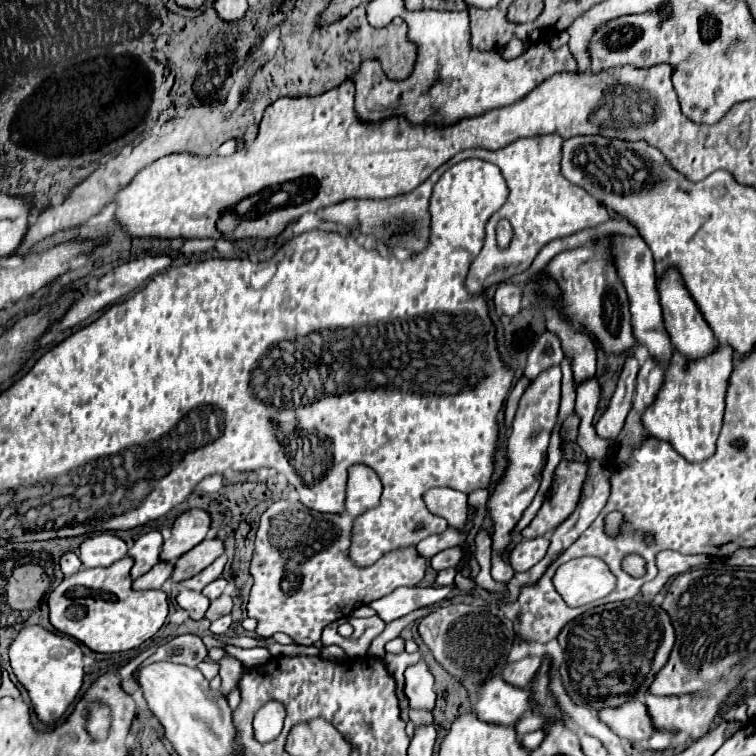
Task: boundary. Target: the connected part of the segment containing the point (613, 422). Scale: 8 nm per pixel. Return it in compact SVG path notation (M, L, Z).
M627 356L625 360L625 368L621 372L617 390L611 398L611 404L607 408L607 412L599 418L599 422L595 424L597 436L599 438L607 438L607 440L615 440L625 424L625 418L629 414L631 408L631 398L635 392L635 378L639 372L639 362L635 356Z

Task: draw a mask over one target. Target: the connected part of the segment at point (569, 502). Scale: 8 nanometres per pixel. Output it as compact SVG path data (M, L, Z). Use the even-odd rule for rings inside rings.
M561 460L561 464L555 470L555 480L551 484L549 490L549 498L545 500L543 508L539 510L539 514L533 518L533 522L523 530L523 538L537 538L537 536L547 536L551 534L563 520L567 520L567 516L571 516L571 512L577 508L579 496L581 496L581 488L583 482L587 478L587 462L567 462Z

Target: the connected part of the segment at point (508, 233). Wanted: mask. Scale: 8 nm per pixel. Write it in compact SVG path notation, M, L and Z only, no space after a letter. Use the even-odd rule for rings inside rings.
M499 220L499 224L497 224L497 242L499 242L499 246L507 246L511 236L513 236L511 224L507 220Z

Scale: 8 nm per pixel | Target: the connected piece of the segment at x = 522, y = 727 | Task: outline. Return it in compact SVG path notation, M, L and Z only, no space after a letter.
M527 714L527 716L523 716L523 720L519 720L519 724L515 724L515 732L519 736L523 736L523 734L527 734L531 730L541 730L541 726L543 726L543 718Z

